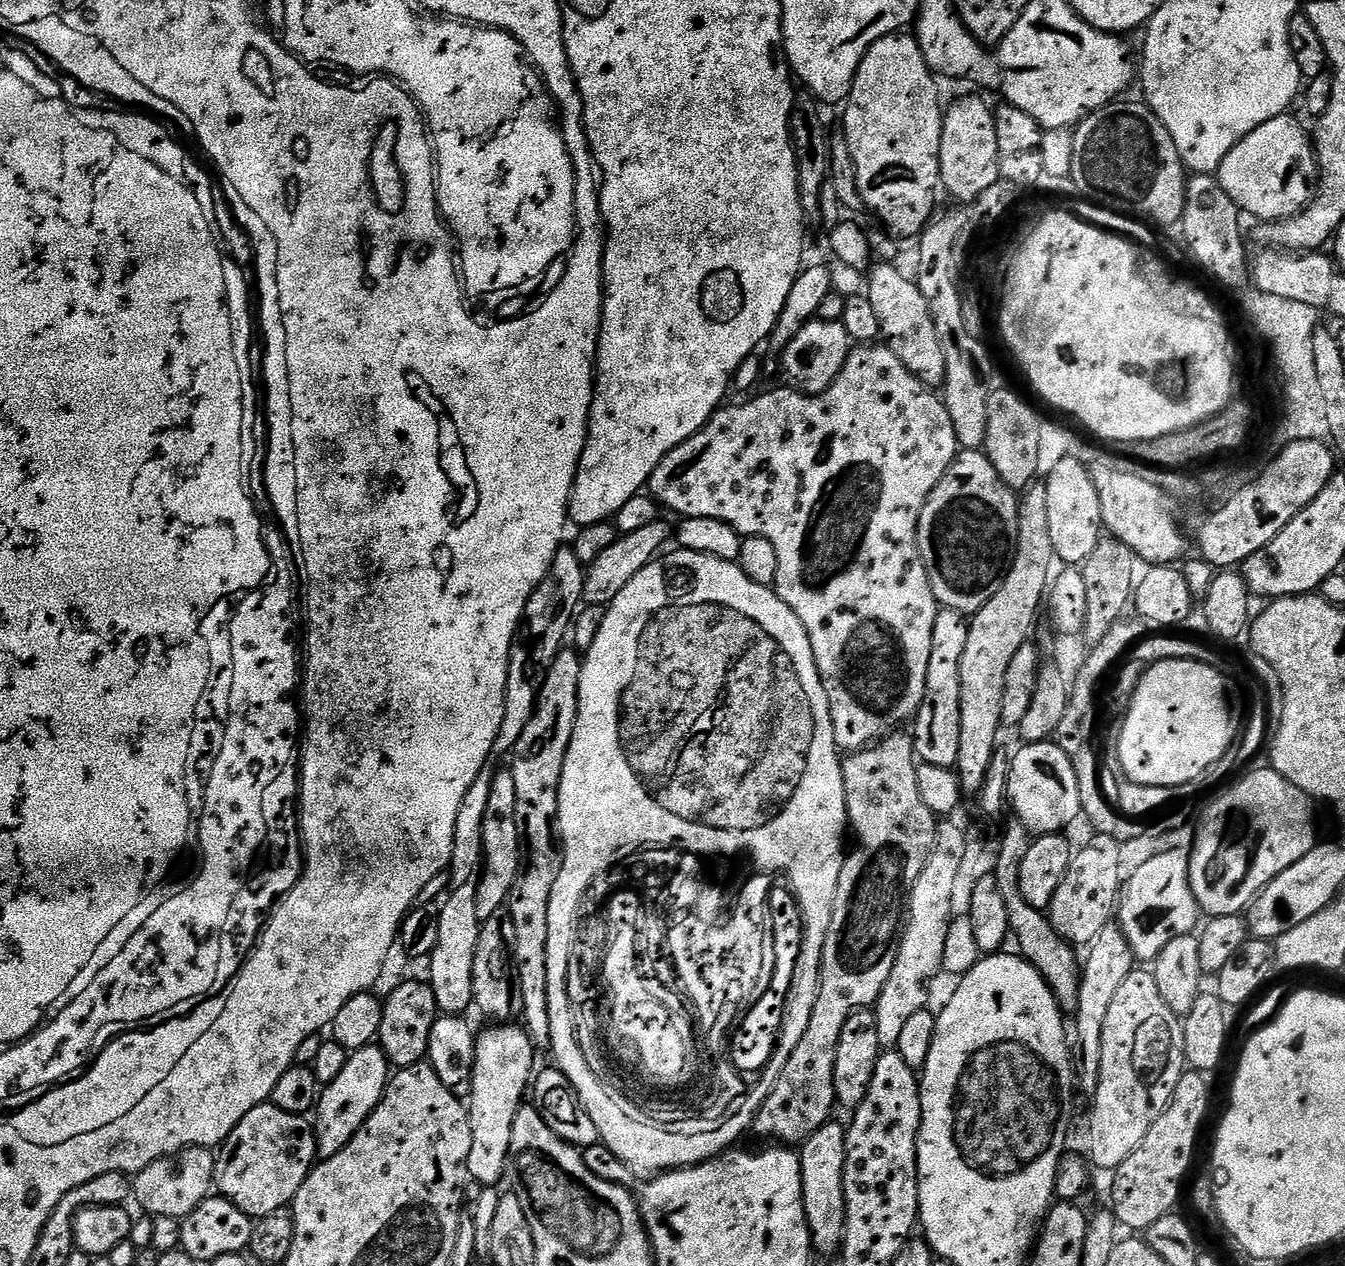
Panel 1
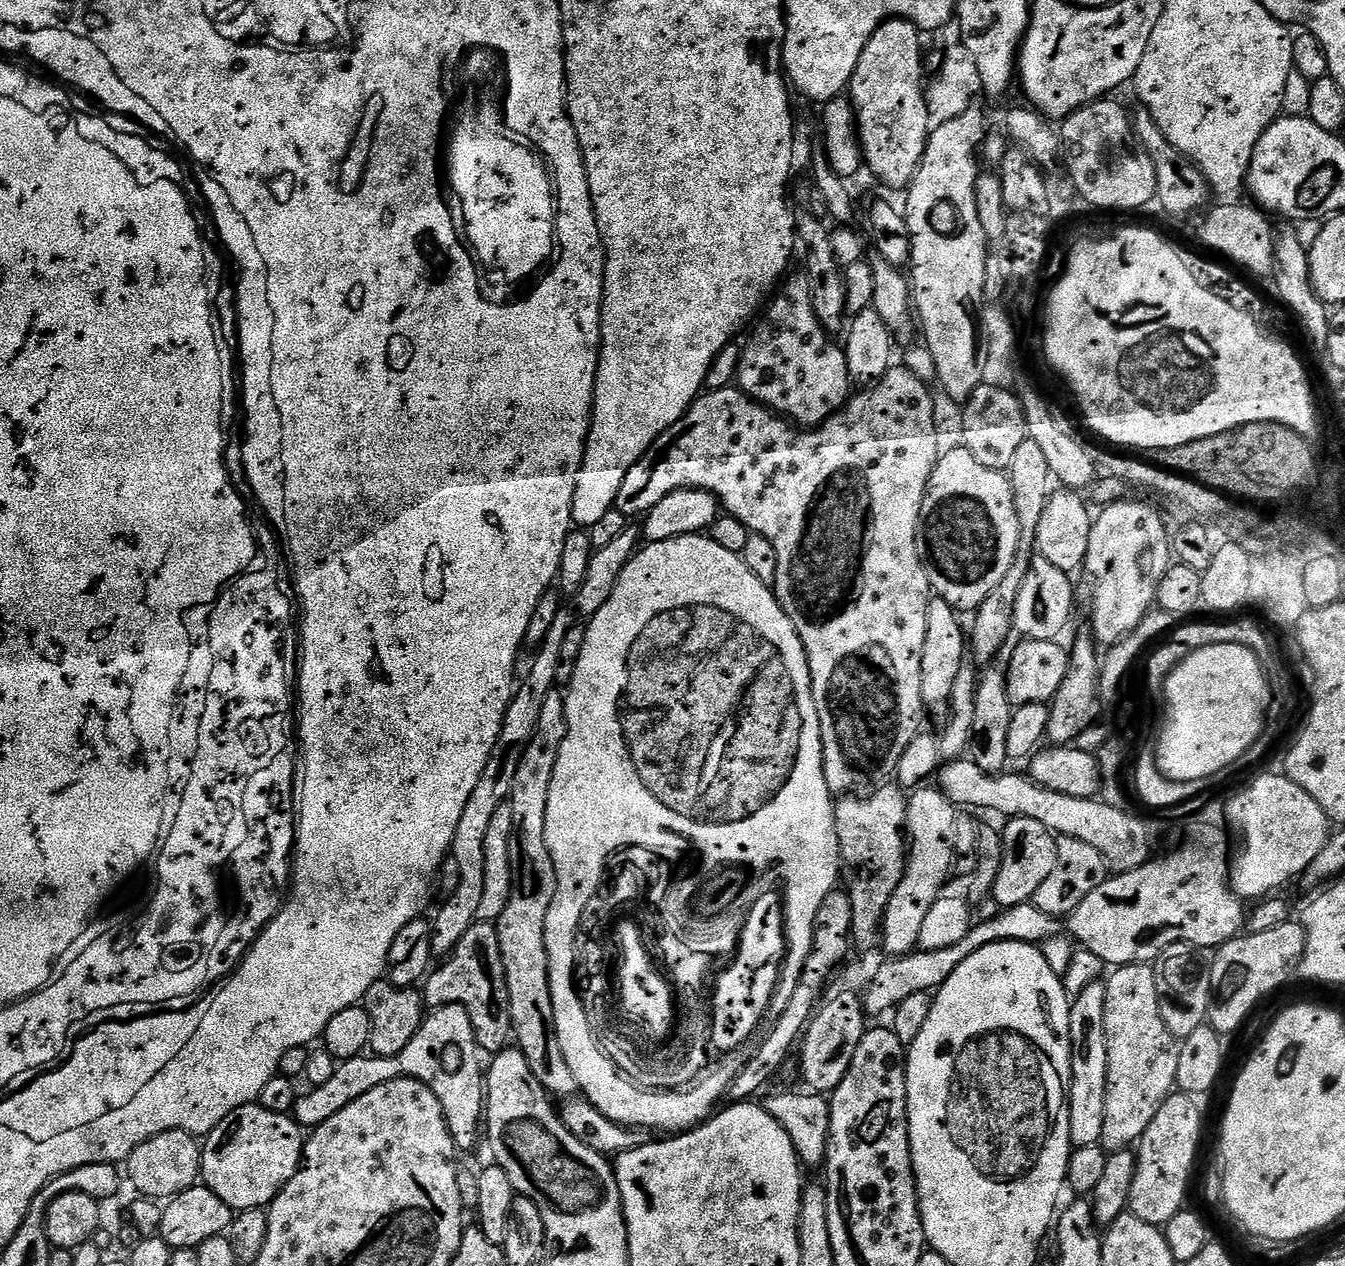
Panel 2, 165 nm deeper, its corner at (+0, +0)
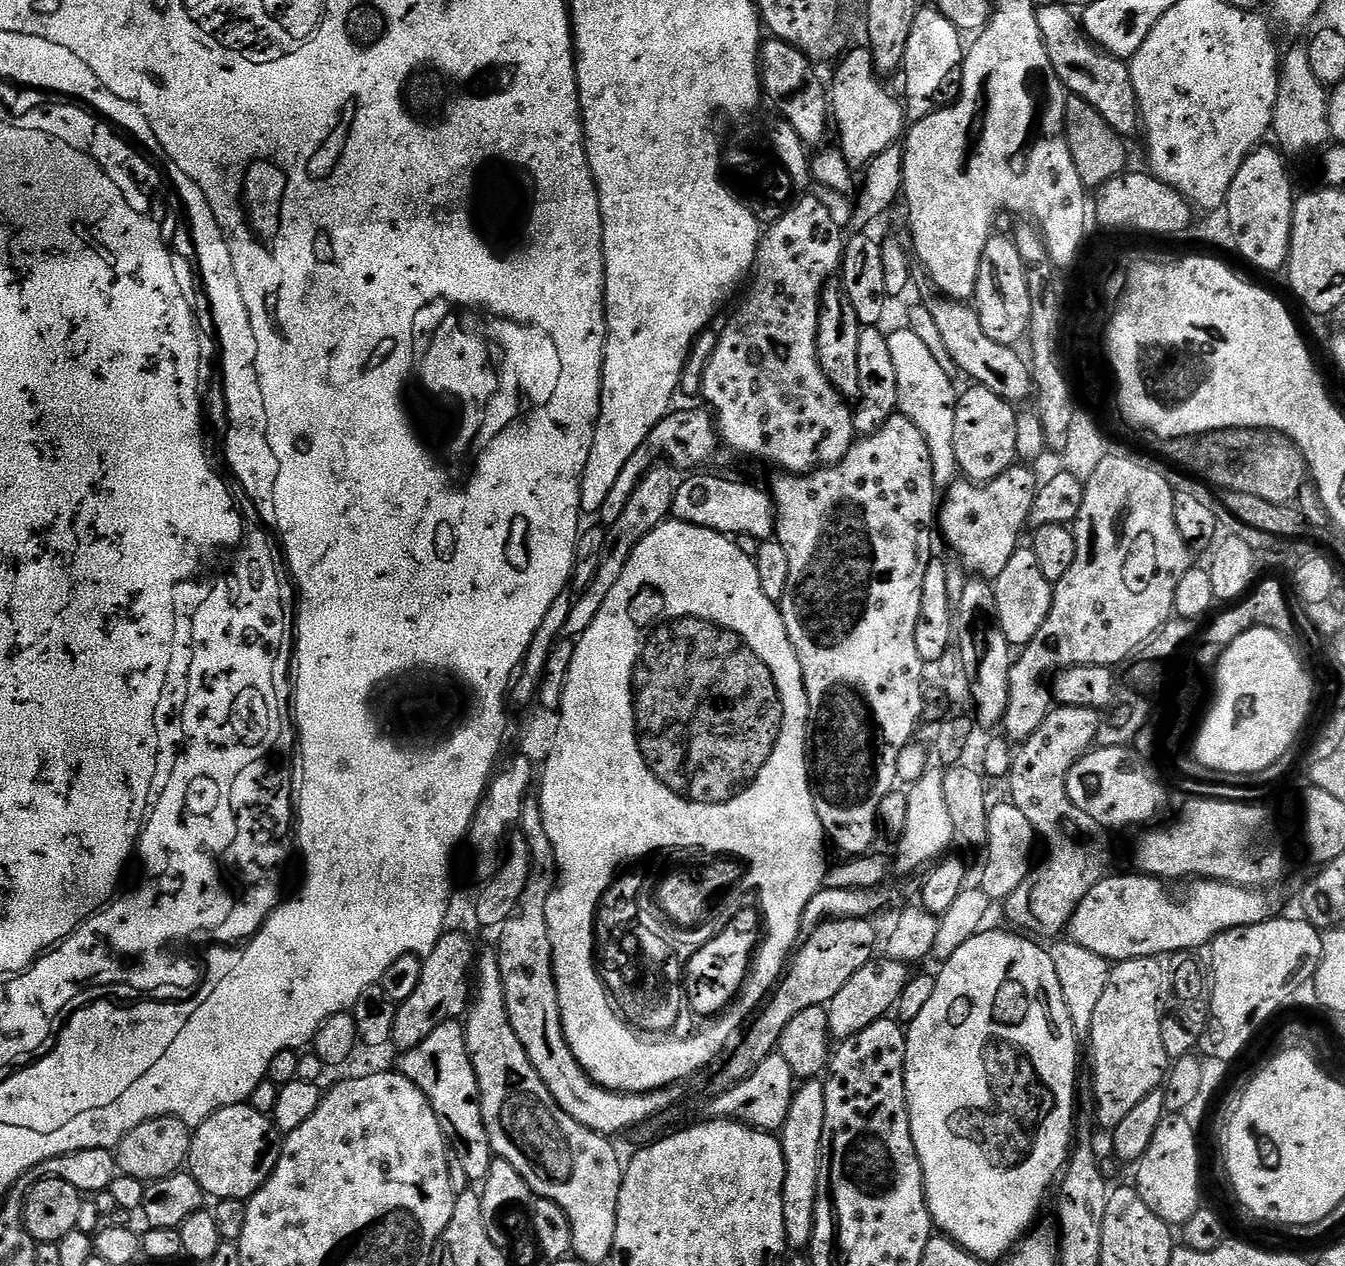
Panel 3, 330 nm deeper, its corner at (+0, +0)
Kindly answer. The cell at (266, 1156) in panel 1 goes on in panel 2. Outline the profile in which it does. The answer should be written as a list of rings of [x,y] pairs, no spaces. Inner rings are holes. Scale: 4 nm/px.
[[[259,1102],[242,1106],[226,1114],[226,1118],[203,1137],[200,1153],[203,1187],[214,1190],[214,1194],[236,1212],[267,1209],[290,1178],[300,1171],[305,1139],[305,1129],[289,1113],[275,1113]]]

